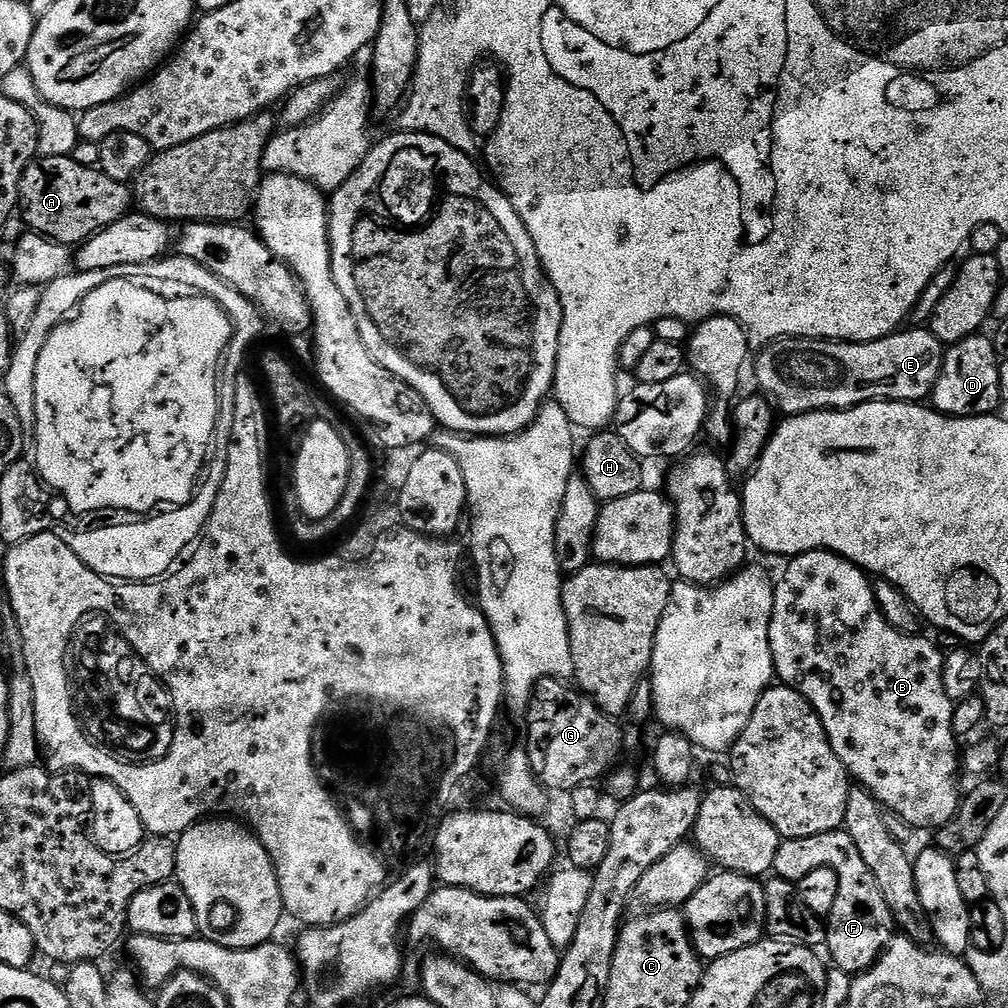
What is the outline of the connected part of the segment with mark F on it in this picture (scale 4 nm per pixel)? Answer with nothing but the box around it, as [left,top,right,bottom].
[772,830,895,976]

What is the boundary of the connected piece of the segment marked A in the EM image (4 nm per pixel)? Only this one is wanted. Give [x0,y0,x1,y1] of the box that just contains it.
[19,156,134,246]

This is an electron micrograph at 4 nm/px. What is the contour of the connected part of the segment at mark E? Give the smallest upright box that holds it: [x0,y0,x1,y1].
[756,326,945,417]

